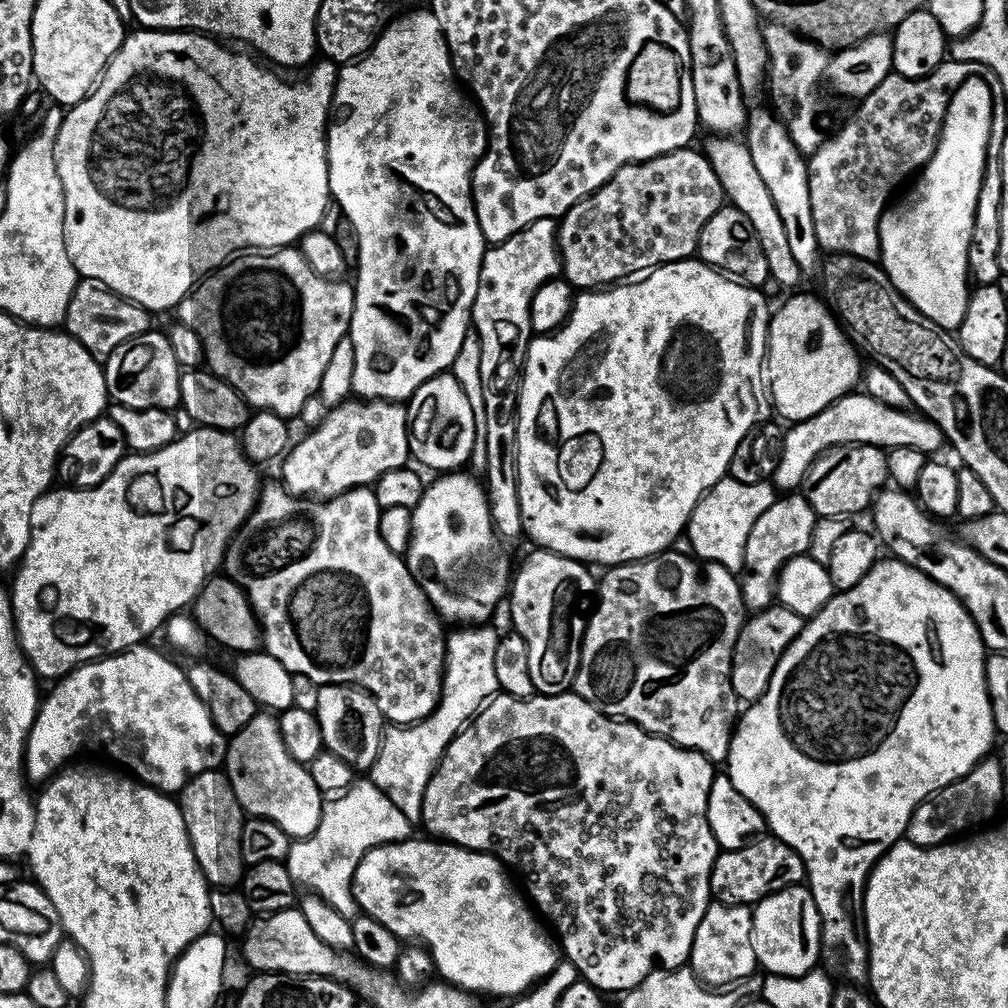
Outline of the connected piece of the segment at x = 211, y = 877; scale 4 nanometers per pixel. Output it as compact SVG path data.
M209 770L192 777L185 788L178 793L180 811L184 814L184 825L192 843L198 866L202 874L212 886L232 886L241 879L246 871L246 865L240 853L240 825L242 823L242 809L232 792L227 775L220 770Z

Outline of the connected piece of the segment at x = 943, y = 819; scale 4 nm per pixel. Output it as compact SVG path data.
M992 759L981 760L963 778L955 780L935 798L929 798L918 805L908 823L906 839L909 844L935 846L945 839L944 828L964 828L967 824L980 824L995 814L996 807L1004 796L1004 772L1000 769L999 762Z

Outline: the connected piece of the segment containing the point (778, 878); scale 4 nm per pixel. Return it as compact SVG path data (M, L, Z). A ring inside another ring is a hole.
M771 834L761 835L743 848L721 851L712 867L711 891L717 901L755 906L780 888L791 888L805 879L804 860L786 842Z

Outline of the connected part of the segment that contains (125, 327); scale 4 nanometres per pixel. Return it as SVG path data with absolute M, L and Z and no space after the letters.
M84 278L79 281L76 291L72 294L66 320L68 324L72 323L71 335L75 336L93 356L106 358L130 338L149 331L148 316L150 317L149 309L142 308L123 295Z

